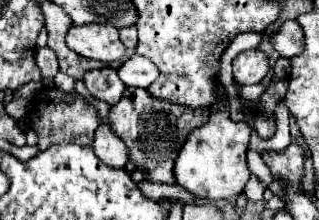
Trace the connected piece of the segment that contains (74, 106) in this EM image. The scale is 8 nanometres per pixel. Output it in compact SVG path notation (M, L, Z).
M45 86L37 92L33 98L31 110L27 114L29 126L37 132L39 136L39 150L47 150L53 144L59 142L83 142L83 144L93 144L93 134L99 126L99 116L85 98L81 98L77 92L63 92L55 86Z

